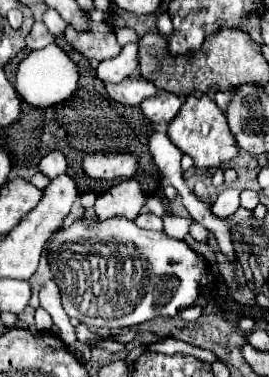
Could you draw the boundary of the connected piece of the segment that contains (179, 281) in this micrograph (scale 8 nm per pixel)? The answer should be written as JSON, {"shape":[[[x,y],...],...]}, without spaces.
{"shape":[[[81,219],[77,223],[73,223],[69,229],[61,229],[57,233],[53,233],[53,237],[49,239],[49,251],[45,251],[47,255],[51,253],[51,259],[49,259],[49,265],[51,265],[51,271],[53,271],[53,279],[57,281],[59,289],[61,289],[61,297],[63,297],[63,307],[67,311],[69,317],[75,317],[79,319],[81,323],[85,323],[87,327],[93,327],[93,329],[121,329],[121,327],[133,327],[133,325],[139,325],[139,323],[145,323],[145,321],[151,321],[155,317],[173,317],[177,311],[185,309],[185,307],[191,307],[197,297],[201,295],[201,291],[209,291],[209,293],[215,293],[217,291],[217,275],[215,271],[211,269],[211,265],[205,261],[203,255],[199,255],[195,249],[189,247],[189,243],[185,243],[183,239],[175,239],[175,237],[169,237],[165,235],[163,231],[145,231],[141,227],[137,227],[133,221],[127,221],[127,219],[109,219],[109,221],[87,221],[87,219]]]}

